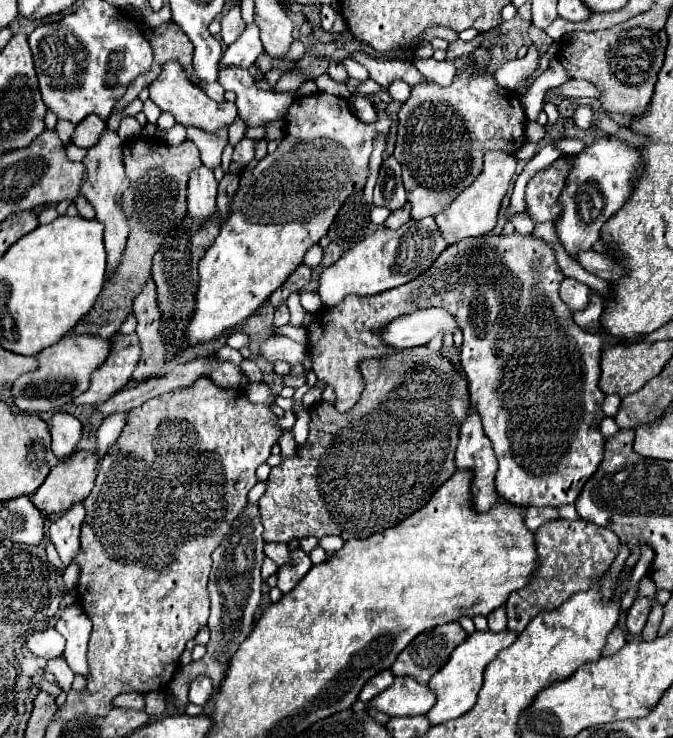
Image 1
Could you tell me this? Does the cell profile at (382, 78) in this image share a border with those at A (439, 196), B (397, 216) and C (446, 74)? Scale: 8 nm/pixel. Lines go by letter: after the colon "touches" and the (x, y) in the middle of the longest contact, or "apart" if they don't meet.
A: touches (420, 84)
B: apart
C: touches (419, 71)

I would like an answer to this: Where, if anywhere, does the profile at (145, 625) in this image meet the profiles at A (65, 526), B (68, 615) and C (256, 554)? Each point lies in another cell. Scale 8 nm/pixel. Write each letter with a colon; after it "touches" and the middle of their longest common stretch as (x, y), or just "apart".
A: touches (80, 531)
B: touches (88, 637)
C: touches (212, 562)

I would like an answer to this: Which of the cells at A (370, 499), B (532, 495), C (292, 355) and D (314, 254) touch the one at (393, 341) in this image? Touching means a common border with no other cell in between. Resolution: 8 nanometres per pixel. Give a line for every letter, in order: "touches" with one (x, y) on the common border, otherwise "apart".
A: touches (411, 347)
B: touches (410, 313)
C: apart
D: apart

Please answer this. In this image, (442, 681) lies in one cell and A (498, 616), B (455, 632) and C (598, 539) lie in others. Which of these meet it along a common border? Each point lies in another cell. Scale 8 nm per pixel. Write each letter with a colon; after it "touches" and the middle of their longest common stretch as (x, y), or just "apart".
A: touches (498, 631)
B: touches (448, 659)
C: touches (511, 631)

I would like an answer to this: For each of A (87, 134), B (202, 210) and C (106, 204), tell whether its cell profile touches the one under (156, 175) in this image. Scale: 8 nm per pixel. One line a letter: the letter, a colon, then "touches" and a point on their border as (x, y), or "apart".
A: apart
B: touches (186, 186)
C: touches (122, 209)

